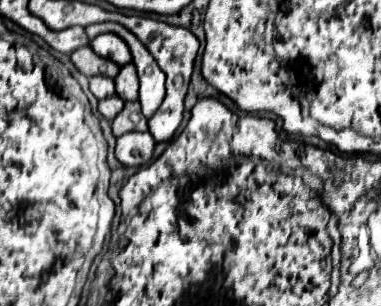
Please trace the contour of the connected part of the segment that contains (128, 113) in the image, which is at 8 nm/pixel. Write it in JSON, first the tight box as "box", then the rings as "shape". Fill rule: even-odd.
{"box":[111,102,147,138],"shape":[[[125,102],[125,108],[117,114],[117,118],[111,122],[113,134],[119,138],[127,132],[143,132],[147,130],[147,118],[141,114],[139,102]]]}

